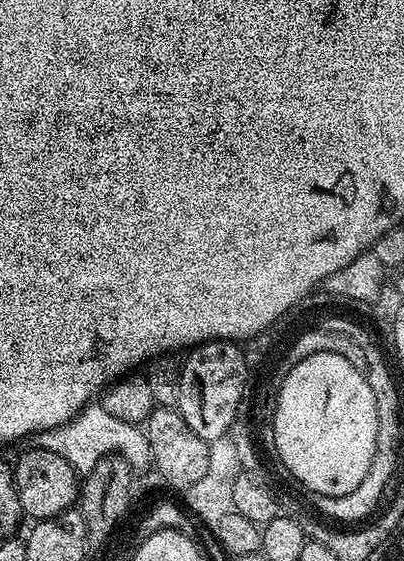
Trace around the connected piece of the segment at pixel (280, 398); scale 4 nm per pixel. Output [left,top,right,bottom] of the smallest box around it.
[273,352,376,496]

